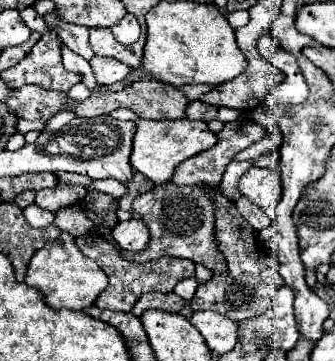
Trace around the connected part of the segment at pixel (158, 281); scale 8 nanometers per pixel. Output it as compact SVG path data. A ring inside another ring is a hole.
M90 232L82 238L76 238L76 246L80 252L88 258L92 258L108 276L108 286L106 290L98 296L96 306L98 308L108 308L108 310L118 310L118 312L130 312L132 306L140 300L140 296L148 292L172 292L172 288L184 280L194 276L194 262L190 260L178 260L178 258L158 258L158 262L150 262L150 266L134 266L134 262L124 262L124 258L114 250L112 244L104 240L104 236Z

